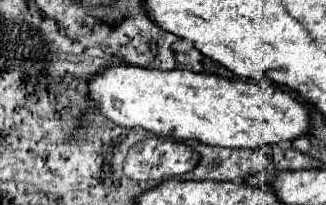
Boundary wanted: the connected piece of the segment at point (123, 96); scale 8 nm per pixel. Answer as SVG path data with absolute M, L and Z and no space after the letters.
M108 66L88 80L88 100L116 126L144 128L156 136L198 140L210 146L260 148L308 132L308 110L288 92L192 70Z

